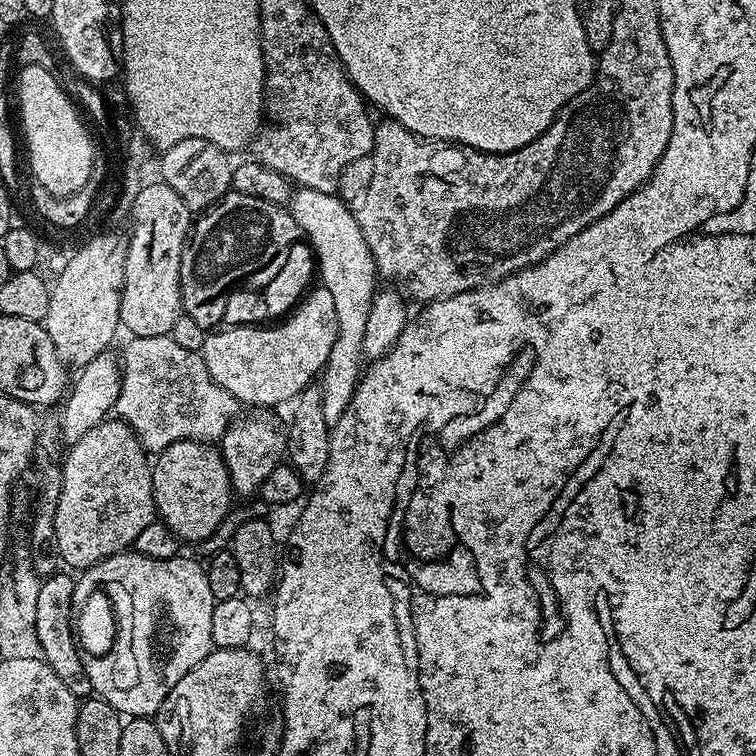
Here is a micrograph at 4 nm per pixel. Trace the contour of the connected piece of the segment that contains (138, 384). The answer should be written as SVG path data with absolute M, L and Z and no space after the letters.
M171 335L155 336L154 338L142 338L141 336L132 336L129 344L122 351L122 371L120 374L120 393L114 407L114 412L119 419L125 424L130 425L134 430L134 434L140 439L140 445L149 453L159 454L163 448L170 446L179 440L202 440L212 442L217 439L218 428L216 432L216 396L218 397L218 389L214 378L210 378L210 370L206 370L206 362L200 352L191 352L185 350L183 346L178 346L178 342L174 342Z

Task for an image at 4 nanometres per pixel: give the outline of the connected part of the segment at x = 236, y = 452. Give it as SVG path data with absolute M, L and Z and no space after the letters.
M252 410L249 416L236 420L228 429L223 429L218 440L220 454L226 462L232 491L237 497L253 496L259 493L262 482L270 475L270 470L278 466L288 450L288 434L285 421L279 420L272 410Z

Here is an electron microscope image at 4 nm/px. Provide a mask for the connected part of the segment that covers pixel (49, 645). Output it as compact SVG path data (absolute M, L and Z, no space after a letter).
M57 570L52 575L41 579L38 602L30 622L37 628L43 660L48 663L50 670L54 670L54 674L58 674L58 678L66 686L66 690L70 690L70 694L74 694L77 698L88 698L93 695L93 691L90 686L90 678L86 678L86 670L82 666L78 637L74 631L76 580L68 577L67 574L69 575L67 571Z

